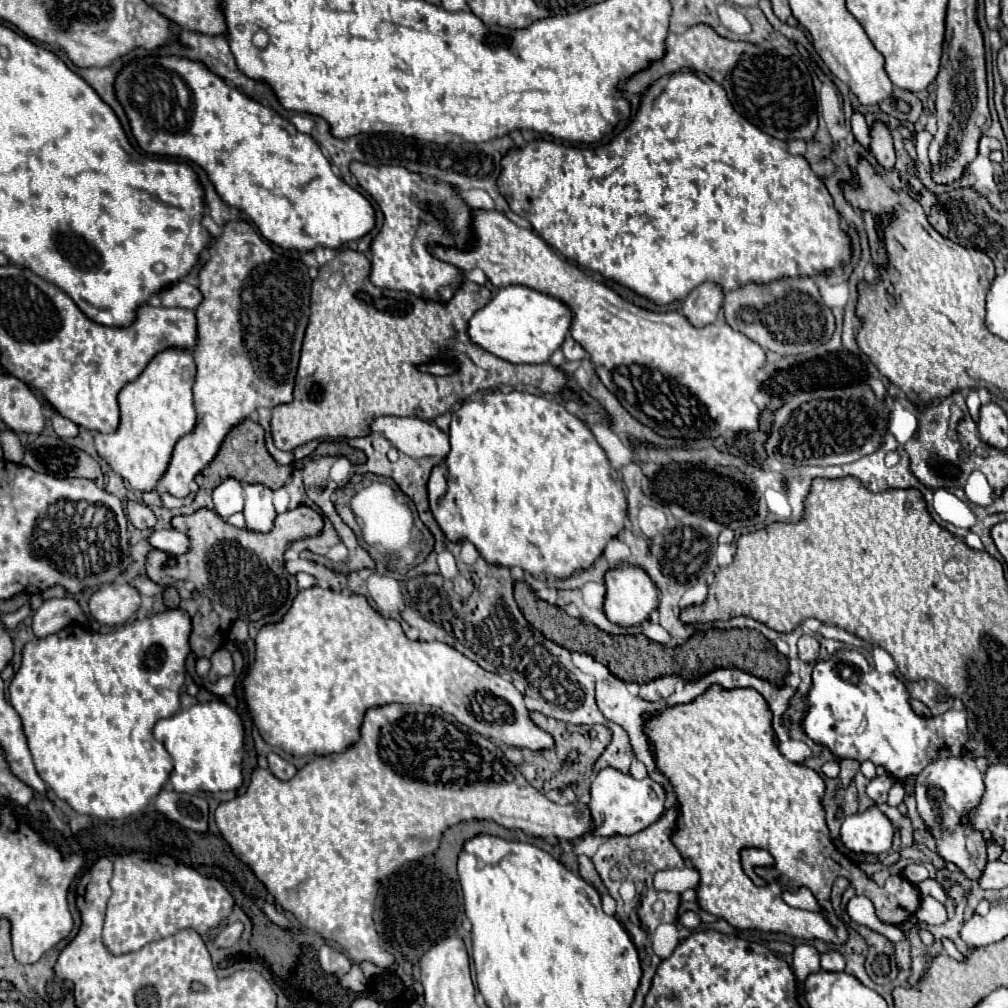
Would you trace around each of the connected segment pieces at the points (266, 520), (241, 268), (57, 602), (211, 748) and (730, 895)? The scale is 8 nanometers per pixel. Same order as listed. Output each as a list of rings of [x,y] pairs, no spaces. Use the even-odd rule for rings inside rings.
[[[243,485],[245,495],[245,529],[267,533],[273,529],[273,519],[277,517],[277,511],[273,507],[273,491],[265,485]]]
[[[227,223],[223,227],[223,235],[215,241],[209,253],[211,259],[199,273],[203,303],[195,311],[199,321],[199,341],[193,351],[197,365],[193,383],[197,425],[191,433],[177,441],[167,473],[161,479],[161,487],[165,487],[175,497],[189,495],[189,483],[197,477],[197,473],[201,473],[201,469],[205,469],[205,465],[213,461],[229,429],[249,419],[259,407],[273,409],[281,403],[293,401],[301,343],[309,323],[309,287],[305,285],[305,265],[297,259],[273,251],[273,247],[259,237],[251,223]]]
[[[73,597],[47,599],[33,615],[33,633],[43,639],[69,625],[85,625],[89,619],[83,615],[79,603]]]
[[[185,690],[181,691],[181,707],[173,717],[155,723],[153,735],[173,757],[171,783],[177,793],[217,793],[233,791],[243,783],[243,721],[223,701],[200,703]]]
[[[711,687],[693,703],[669,707],[647,723],[657,767],[667,779],[669,787],[675,791],[681,805],[677,823],[679,829],[673,835],[673,843],[701,875],[697,889],[701,909],[715,917],[727,919],[727,923],[735,929],[759,929],[765,933],[785,933],[789,937],[805,939],[805,929],[817,933],[819,927],[823,927],[823,919],[819,913],[789,907],[781,897],[781,883],[803,885],[811,889],[817,901],[825,903],[829,901],[833,881],[843,875],[851,879],[851,889],[845,893],[845,899],[851,899],[853,895],[865,895],[873,903],[881,923],[905,923],[919,909],[921,895],[917,893],[917,887],[899,875],[891,875],[887,879],[887,885],[879,887],[849,857],[837,851],[829,837],[825,809],[821,803],[821,797],[825,793],[825,779],[811,767],[787,761],[779,753],[771,721],[773,713],[769,713],[767,701],[755,689],[727,691],[723,687]],[[749,847],[765,849],[775,857],[775,869],[769,871],[769,885],[765,887],[757,887],[741,867],[741,849]]]

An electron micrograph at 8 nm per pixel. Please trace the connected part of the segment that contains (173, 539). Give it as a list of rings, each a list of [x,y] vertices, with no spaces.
[[[175,529],[153,531],[149,541],[153,547],[167,551],[167,553],[173,553],[173,555],[183,555],[189,551],[189,537],[185,537],[183,533],[175,531]]]

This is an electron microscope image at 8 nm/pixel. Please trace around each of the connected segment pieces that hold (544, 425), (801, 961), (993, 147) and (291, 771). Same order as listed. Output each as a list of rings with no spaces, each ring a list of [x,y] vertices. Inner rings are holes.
[[[493,391],[487,393],[481,399],[471,399],[465,401],[453,415],[451,415],[451,429],[449,429],[449,439],[451,439],[451,451],[445,457],[445,465],[447,465],[447,477],[445,479],[429,479],[427,491],[429,491],[429,507],[431,513],[435,517],[435,521],[439,523],[439,527],[443,529],[445,537],[453,543],[461,543],[463,539],[467,539],[469,543],[473,543],[477,547],[477,551],[481,553],[481,557],[487,563],[493,565],[501,565],[501,567],[521,567],[527,573],[531,573],[533,577],[543,575],[551,575],[555,579],[567,579],[571,575],[575,575],[575,571],[583,571],[589,569],[595,559],[601,557],[605,545],[619,535],[619,531],[623,531],[625,519],[627,519],[627,499],[623,493],[623,483],[619,481],[617,471],[611,467],[605,451],[599,447],[599,443],[595,441],[593,433],[589,431],[587,425],[583,425],[575,415],[571,415],[563,403],[559,403],[553,397],[543,397],[543,395],[531,395],[527,391]]]
[[[799,945],[795,947],[795,953],[793,953],[793,973],[797,977],[797,993],[803,991],[803,981],[811,975],[811,973],[817,973],[821,967],[819,967],[819,953],[815,947],[811,945]]]
[[[987,135],[981,137],[981,143],[979,143],[979,153],[981,153],[981,155],[989,157],[989,153],[991,153],[991,151],[997,151],[997,149],[1001,149],[1001,145],[999,145],[997,139],[987,137]]]
[[[269,753],[269,755],[267,755],[267,761],[269,761],[269,771],[271,771],[277,779],[281,779],[281,781],[289,781],[289,779],[297,773],[297,769],[295,769],[291,763],[287,763],[285,759],[281,759],[281,757],[275,755],[275,753]]]

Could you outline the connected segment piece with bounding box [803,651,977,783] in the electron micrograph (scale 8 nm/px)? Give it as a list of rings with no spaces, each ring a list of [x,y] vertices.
[[[839,651],[829,661],[819,661],[813,667],[813,689],[809,693],[809,711],[803,721],[803,727],[807,735],[823,743],[827,749],[831,749],[839,759],[857,759],[857,761],[873,761],[875,765],[883,765],[889,775],[893,775],[897,781],[907,781],[909,777],[917,777],[921,769],[931,765],[933,761],[939,761],[943,757],[959,757],[963,753],[963,745],[969,741],[967,723],[969,719],[977,721],[977,715],[971,709],[951,709],[937,717],[937,721],[919,717],[909,707],[909,693],[893,675],[881,675],[877,673],[867,659],[857,651]]]

